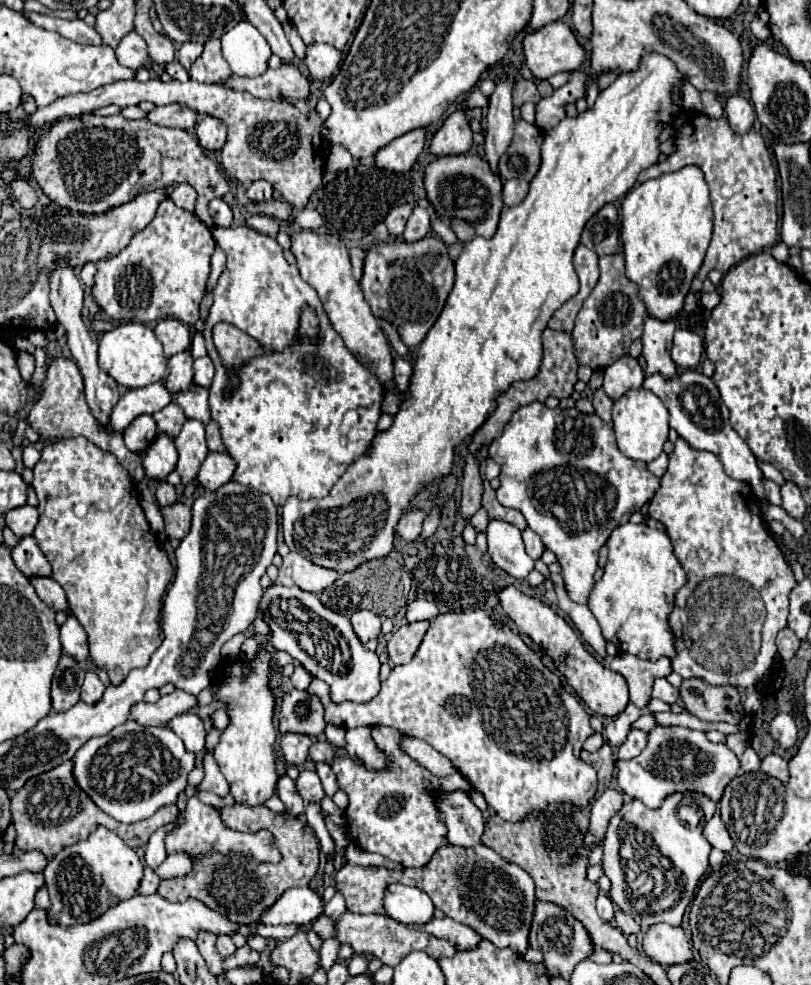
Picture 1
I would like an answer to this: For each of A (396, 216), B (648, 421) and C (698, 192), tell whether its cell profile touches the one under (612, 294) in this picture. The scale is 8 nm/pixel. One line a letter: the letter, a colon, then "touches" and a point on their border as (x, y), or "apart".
A: apart
B: apart
C: touches (633, 282)

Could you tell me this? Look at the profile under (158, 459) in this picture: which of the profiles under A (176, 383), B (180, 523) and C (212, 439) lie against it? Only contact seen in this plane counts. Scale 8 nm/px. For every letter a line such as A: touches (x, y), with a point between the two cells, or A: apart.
A: apart
B: apart
C: apart

